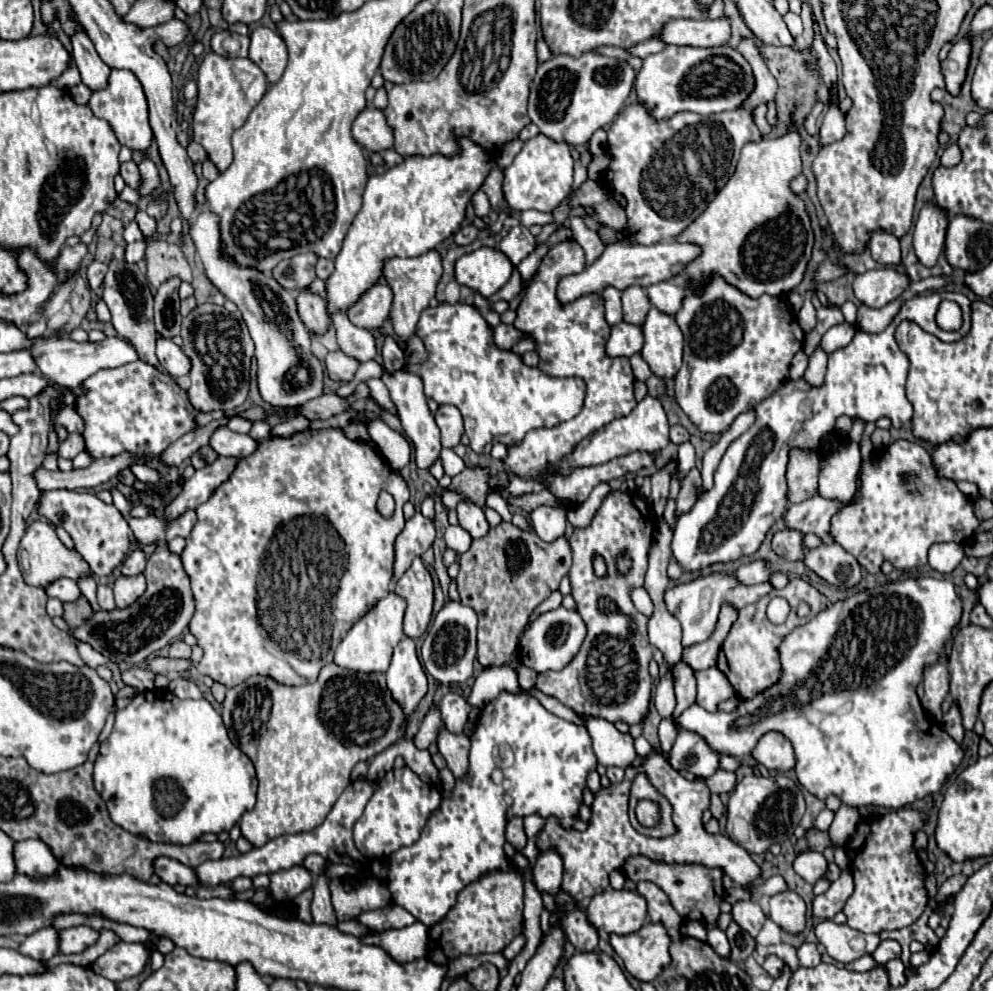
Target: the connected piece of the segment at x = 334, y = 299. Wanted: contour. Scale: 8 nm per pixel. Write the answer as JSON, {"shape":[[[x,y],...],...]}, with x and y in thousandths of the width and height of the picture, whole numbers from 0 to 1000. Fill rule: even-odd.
{"shape":[[[469,137],[461,139],[461,149],[463,155],[457,157],[409,157],[405,165],[371,180],[365,210],[338,258],[338,272],[328,283],[332,317],[346,315],[354,309],[363,297],[381,283],[389,260],[423,258],[437,252],[463,230],[469,218],[469,208],[485,190],[493,170],[497,170],[497,161],[489,149],[477,145],[477,141]]]}

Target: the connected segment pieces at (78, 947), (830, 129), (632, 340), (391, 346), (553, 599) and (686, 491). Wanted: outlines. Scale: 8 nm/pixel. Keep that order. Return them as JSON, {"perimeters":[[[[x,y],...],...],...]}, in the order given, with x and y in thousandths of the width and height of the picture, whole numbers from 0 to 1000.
{"perimeters":[[[[79,934],[79,936],[66,936],[60,940],[60,961],[62,963],[81,963],[87,957],[95,955],[99,951],[101,940],[95,940],[95,936]]],[[[840,85],[840,101],[834,109],[834,115],[828,123],[828,129],[826,129],[826,143],[828,145],[838,145],[842,141],[848,141],[848,137],[852,137],[852,127],[850,127],[850,115],[846,113],[844,108],[844,87]]],[[[624,325],[616,329],[614,343],[610,347],[612,359],[630,359],[634,361],[636,357],[647,353],[647,331],[640,327]]],[[[389,341],[387,349],[385,349],[385,363],[387,363],[387,371],[393,375],[409,369],[407,353],[401,349],[401,345],[397,341]]],[[[560,595],[560,597],[554,599],[554,603],[550,603],[550,605],[538,616],[536,624],[540,624],[540,622],[546,620],[546,618],[552,618],[552,616],[556,616],[556,614],[562,614],[564,609],[566,609],[566,599],[564,599],[564,595]]],[[[697,472],[691,482],[687,484],[687,490],[685,490],[685,498],[683,498],[683,505],[681,505],[681,519],[689,519],[697,513],[697,509],[701,507],[701,503],[705,501],[707,496],[707,482],[705,482],[705,474],[703,472]]]]}

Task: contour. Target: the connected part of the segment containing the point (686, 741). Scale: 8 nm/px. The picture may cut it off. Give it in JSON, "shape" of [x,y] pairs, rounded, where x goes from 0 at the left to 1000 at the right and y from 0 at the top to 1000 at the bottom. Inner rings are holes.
{"shape":[[[683,739],[675,757],[675,773],[701,783],[717,783],[725,775],[725,761],[719,759],[701,739]]]}

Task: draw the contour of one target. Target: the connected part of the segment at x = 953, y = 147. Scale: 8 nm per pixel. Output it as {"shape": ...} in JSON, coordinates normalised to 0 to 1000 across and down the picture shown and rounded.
{"shape":[[[955,145],[955,149],[953,149],[951,155],[947,157],[947,163],[949,163],[951,168],[961,168],[961,165],[967,163],[967,159],[969,159],[969,151],[965,149],[965,145]]]}

